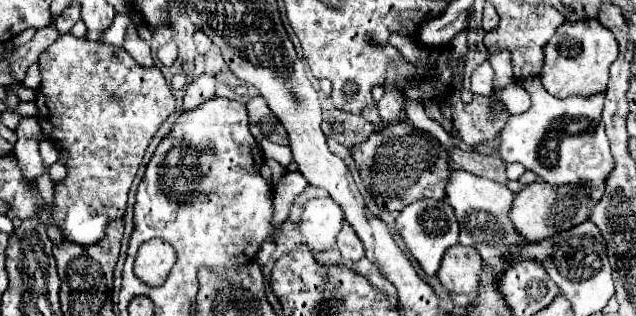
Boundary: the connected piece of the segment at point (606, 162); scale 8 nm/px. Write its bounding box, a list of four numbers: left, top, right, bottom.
[497,77,613,203]

